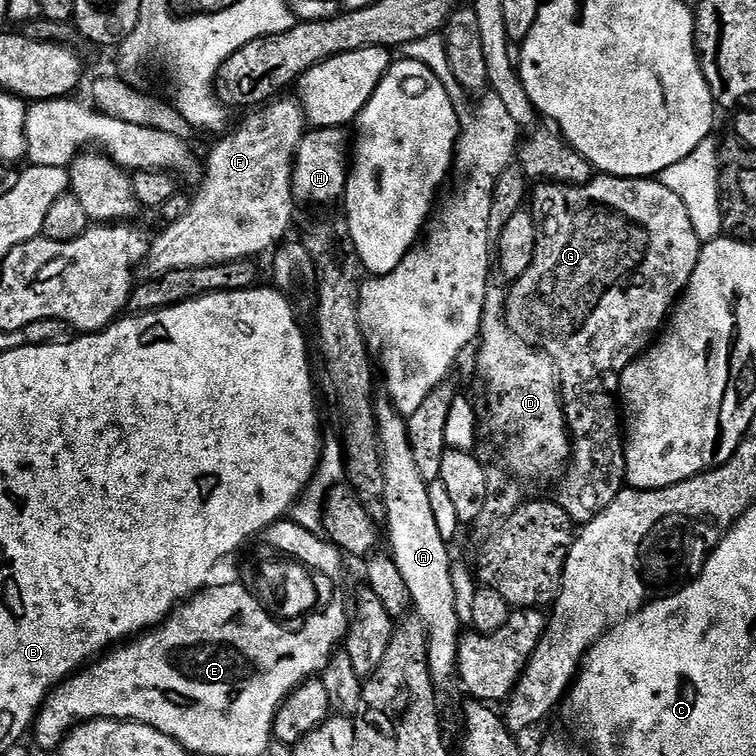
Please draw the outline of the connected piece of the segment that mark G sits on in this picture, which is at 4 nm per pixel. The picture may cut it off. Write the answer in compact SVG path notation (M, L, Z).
M596 174L584 184L566 185L542 182L536 187L533 189L532 199L534 198L534 204L537 208L535 211L540 217L541 232L536 245L536 257L530 266L530 270L526 270L526 274L519 276L509 287L512 289L508 292L508 300L506 296L504 318L508 321L508 328L513 336L516 336L523 344L539 348L556 365L558 387L562 393L562 407L566 413L572 442L571 464L566 475L559 481L561 484L558 502L562 506L562 510L566 510L566 514L571 520L577 525L583 526L598 514L602 514L602 510L606 510L606 506L610 506L610 502L614 502L616 495L623 492L626 487L626 473L624 471L625 437L622 435L622 420L617 409L616 412L612 409L611 398L604 396L604 380L610 379L611 376L613 379L619 374L630 361L635 360L648 347L653 337L663 329L666 317L671 313L678 297L687 288L688 279L694 274L694 266L698 266L702 243L698 234L695 233L694 226L691 225L688 210L682 200L666 189L659 179Z

